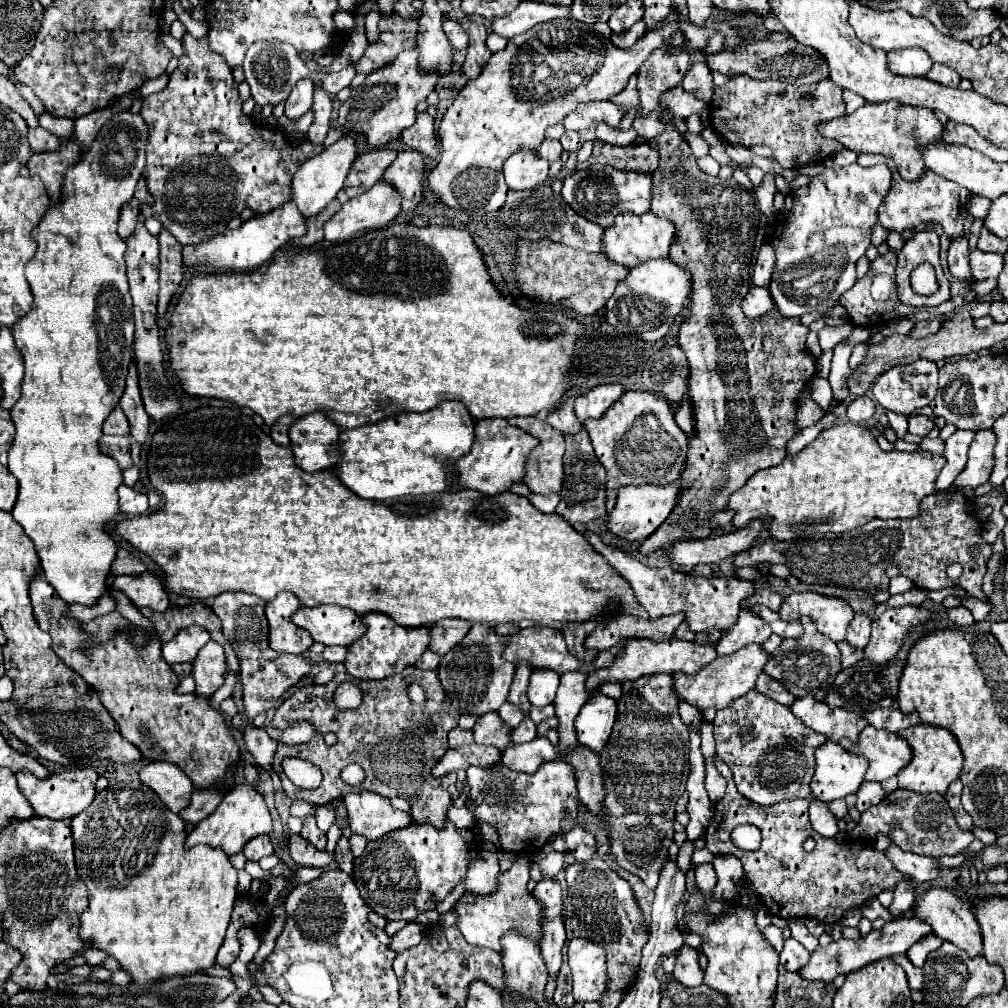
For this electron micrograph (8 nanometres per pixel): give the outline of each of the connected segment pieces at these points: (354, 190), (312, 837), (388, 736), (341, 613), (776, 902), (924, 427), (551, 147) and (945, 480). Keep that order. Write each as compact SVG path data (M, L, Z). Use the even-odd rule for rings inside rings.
M375 148L365 154L359 154L345 184L345 192L349 198L355 198L367 192L377 180L381 180L387 166L395 160L397 150L391 148Z
M309 814L309 816L303 818L301 836L303 836L305 840L309 840L311 844L315 844L317 848L325 848L325 844L327 844L327 838L325 838L325 834L317 828L317 820L315 820L313 814Z
M337 670L337 676L329 684L303 684L301 688L297 688L277 708L273 720L265 726L269 736L273 740L279 740L285 726L289 726L291 722L295 722L299 718L309 718L319 728L319 732L333 732L337 736L337 742L333 746L327 746L323 742L323 736L319 736L317 740L311 740L309 744L277 748L275 760L273 760L273 770L279 772L279 776L281 776L283 792L291 800L301 798L301 800L311 802L313 806L333 802L333 800L345 796L347 792L353 792L353 786L349 786L341 780L341 770L347 764L357 762L365 770L363 790L377 792L381 796L403 796L411 802L409 814L413 816L415 822L443 826L443 822L447 822L447 808L451 806L451 796L449 796L447 788L451 784L455 784L457 776L447 774L443 778L435 778L431 774L431 770L437 764L437 760L443 756L443 752L447 750L447 732L457 726L461 712L457 714L453 710L439 680L433 690L437 690L441 694L441 702L435 702L435 704L431 702L429 706L417 706L413 700L409 700L407 690L405 688L401 690L401 684L397 680L393 684L387 682L387 692L385 692L385 684L381 684L381 680L379 680L369 690L365 688L365 698L363 698L361 708L341 712L333 704L333 690L341 682L341 672L345 672L345 670ZM387 698L391 698L395 702L391 702L391 706L387 706ZM429 720L433 720L433 728L435 728L433 732L427 730ZM285 756L297 756L297 758L305 758L305 760L313 762L323 772L321 786L315 790L303 790L303 788L295 786L285 776L285 772L281 768L281 760Z
M315 606L315 608L299 608L291 618L299 628L305 628L315 642L323 642L327 646L341 644L349 646L359 636L363 636L365 626L359 614L339 606Z
M715 758L715 768L717 772L727 780L727 792L725 796L715 804L715 814L705 830L705 840L707 840L707 848L713 854L721 854L721 842L731 844L731 830L739 824L755 824L761 830L761 846L759 850L741 850L741 848L733 848L735 856L743 862L745 868L745 878L755 886L755 890L761 894L765 906L769 908L769 912L773 916L791 920L791 918L803 918L803 916L811 916L821 924L835 924L839 922L839 918L847 912L847 908L851 906L863 906L867 900L875 898L881 890L885 888L895 888L895 884L903 878L909 878L901 872L897 872L893 868L893 864L885 858L885 852L875 850L871 846L855 846L855 844L837 844L835 838L825 838L821 834L817 834L811 828L809 822L809 800L785 800L783 804L773 804L771 808L759 808L759 804L751 804L747 798L739 796L733 780L731 780L731 770L727 768L727 764L719 758ZM813 838L817 842L813 852L807 852L803 848L805 840Z
M913 414L911 418L909 418L909 434L917 434L917 436L925 436L931 428L935 426L935 422L929 418L929 416L917 416L917 414Z
M545 140L545 142L539 146L537 152L539 152L539 156L543 156L547 162L555 162L555 160L561 156L563 148L561 148L559 140Z
M957 430L947 442L945 442L945 458L947 458L947 464L945 468L941 470L939 478L937 478L937 490L947 490L953 480L959 476L959 472L965 468L967 464L967 452L969 452L969 446L975 438L975 432L973 430Z

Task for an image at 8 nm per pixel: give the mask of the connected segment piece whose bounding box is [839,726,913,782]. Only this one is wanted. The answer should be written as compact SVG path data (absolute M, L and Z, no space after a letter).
M867 726L859 734L859 742L841 740L839 742L845 750L863 754L869 760L869 770L865 774L865 780L883 782L891 776L897 776L901 768L905 768L911 762L913 750L895 732L877 730L873 726Z

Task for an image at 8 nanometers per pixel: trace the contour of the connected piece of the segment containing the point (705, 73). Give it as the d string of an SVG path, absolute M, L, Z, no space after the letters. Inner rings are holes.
M705 62L693 64L691 70L685 74L681 86L685 90L701 94L701 98L709 102L711 100L711 92L713 92L713 76L711 76L711 70L707 68L707 64Z

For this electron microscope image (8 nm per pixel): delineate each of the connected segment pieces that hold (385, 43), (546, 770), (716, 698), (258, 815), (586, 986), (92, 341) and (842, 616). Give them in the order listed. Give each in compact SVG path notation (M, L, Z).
M397 12L391 18L381 18L379 22L379 42L369 46L363 58L355 64L357 70L373 72L381 68L383 62L395 60L399 52L417 44L417 24L415 20L405 20Z
M563 760L547 762L535 774L515 772L501 762L491 768L471 766L467 768L467 784L467 810L477 822L497 828L499 844L505 852L535 854L561 832L561 820L577 818L579 812L575 768Z
M749 644L749 646L743 646L739 652L715 658L707 668L703 668L697 674L685 674L685 672L673 674L673 680L675 680L673 688L675 688L679 698L685 698L697 710L707 710L711 706L725 708L733 700L745 696L751 688L755 688L757 676L763 672L769 658L771 658L771 654L765 652L763 646Z
M235 784L221 800L221 804L203 820L195 826L195 830L187 836L185 846L197 846L197 844L207 844L207 846L217 846L223 848L227 856L237 854L243 850L245 842L259 836L259 834L269 834L273 828L271 816L265 804L265 798L261 792L257 792L251 784Z
M589 940L569 942L569 966L573 974L573 998L577 1002L595 1000L599 1002L609 990L607 978L607 958L603 946L591 944Z
M129 110L113 116L111 120L105 122L103 128L103 138L101 134L95 138L93 146L89 152L83 152L79 162L71 168L65 170L63 174L63 184L61 184L61 198L57 204L51 204L47 208L47 212L43 214L41 222L35 226L35 230L31 232L33 240L37 242L37 252L31 258L31 262L27 264L27 282L31 284L31 292L33 292L33 306L31 310L11 328L13 338L15 338L15 346L19 348L23 362L25 362L25 378L23 378L23 386L21 386L21 398L17 400L17 404L11 408L11 420L15 424L15 438L13 444L9 448L9 470L11 474L15 474L15 478L19 480L19 498L15 508L11 510L13 518L23 526L25 534L31 538L31 542L35 544L37 556L41 560L41 568L45 572L47 582L57 590L57 594L73 604L95 604L97 598L105 592L105 584L107 584L107 576L109 576L109 568L111 562L115 560L115 552L117 552L117 542L109 536L109 532L105 530L107 524L117 516L119 506L117 506L117 488L123 482L121 476L121 468L117 466L117 462L105 454L99 452L99 438L103 436L103 420L109 416L109 412L119 404L119 398L123 394L125 388L125 376L127 376L127 364L133 358L133 320L131 320L131 312L133 312L133 304L131 304L131 294L127 288L127 276L125 276L125 240L119 238L117 234L117 220L119 220L119 210L123 206L123 202L131 200L135 186L143 174L145 168L145 148L147 148L147 130L149 126L143 124L143 116L131 114Z
M795 592L783 600L779 616L783 620L799 620L801 616L811 616L819 632L835 642L841 642L847 636L847 628L855 612L841 598L823 596L817 592Z

